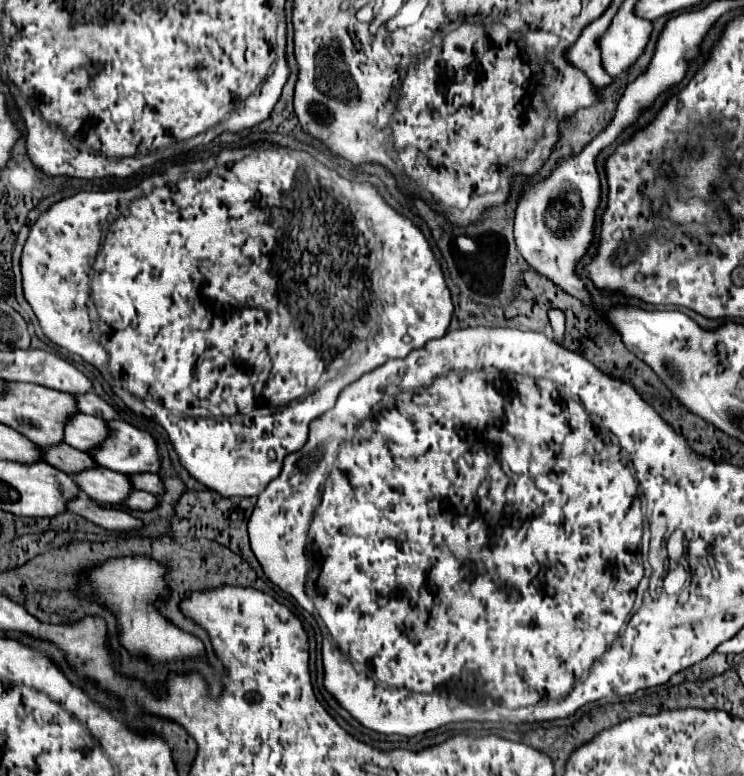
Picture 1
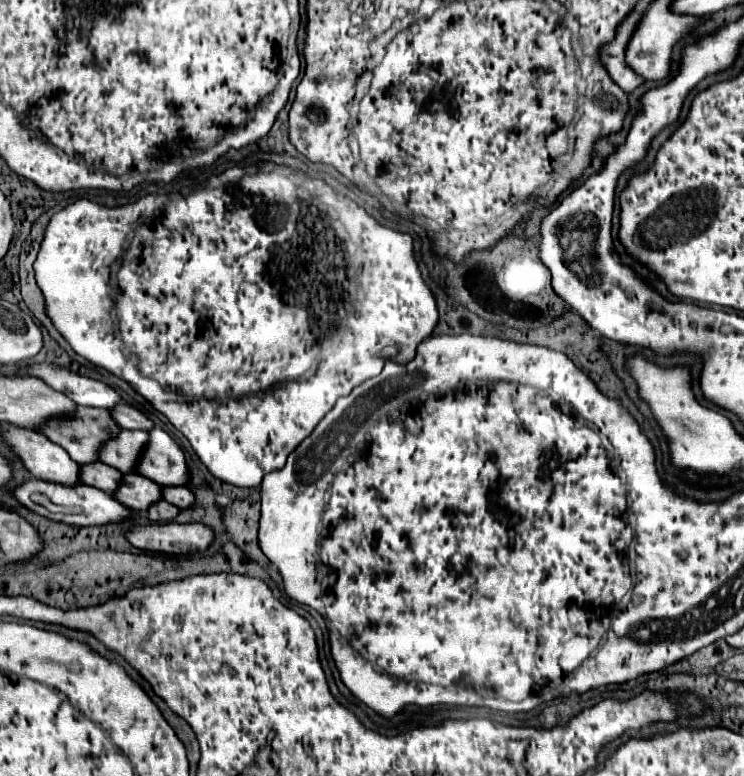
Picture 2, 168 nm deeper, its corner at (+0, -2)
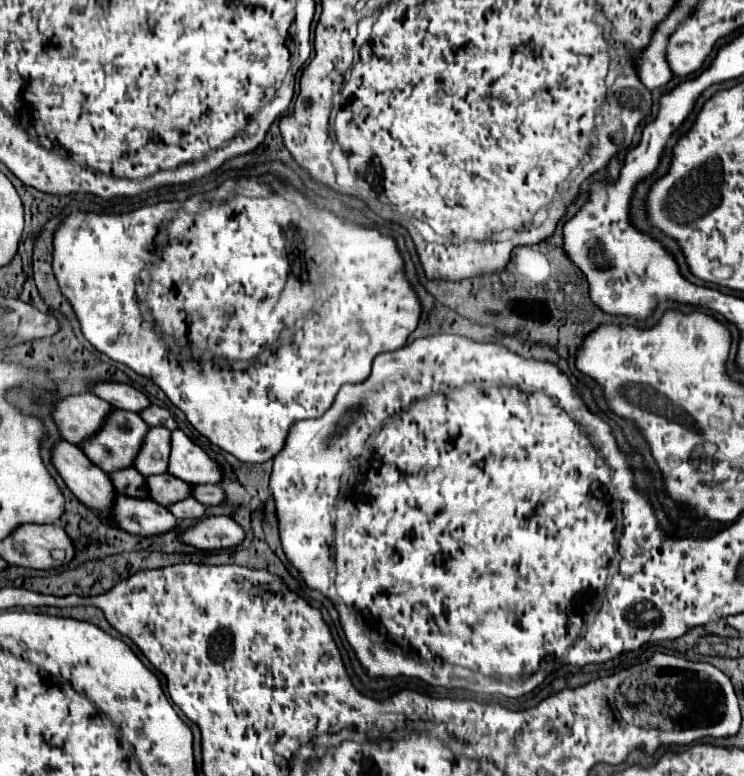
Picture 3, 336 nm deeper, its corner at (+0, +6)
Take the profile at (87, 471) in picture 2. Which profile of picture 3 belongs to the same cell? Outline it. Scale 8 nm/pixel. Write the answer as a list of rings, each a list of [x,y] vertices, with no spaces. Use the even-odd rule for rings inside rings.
[[[135,468],[117,470],[117,474],[113,474],[111,480],[113,480],[113,486],[119,494],[125,494],[131,498],[149,498],[145,476]]]

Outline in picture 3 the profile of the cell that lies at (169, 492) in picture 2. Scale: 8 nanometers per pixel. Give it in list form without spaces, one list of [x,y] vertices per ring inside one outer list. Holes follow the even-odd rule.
[[[219,484],[217,486],[195,486],[193,498],[199,500],[201,504],[205,504],[205,506],[217,506],[217,504],[225,502],[227,494]]]

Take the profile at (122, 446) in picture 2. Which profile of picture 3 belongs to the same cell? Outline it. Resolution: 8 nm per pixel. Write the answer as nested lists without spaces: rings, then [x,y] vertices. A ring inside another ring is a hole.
[[[151,428],[145,436],[141,446],[141,454],[137,456],[135,468],[143,476],[165,474],[169,466],[169,444],[171,444],[171,430],[167,428]]]

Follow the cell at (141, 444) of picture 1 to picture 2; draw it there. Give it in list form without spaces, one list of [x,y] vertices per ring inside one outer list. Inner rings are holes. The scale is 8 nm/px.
[[[161,428],[149,430],[149,442],[139,454],[135,472],[145,474],[145,478],[157,482],[159,486],[183,486],[189,480],[181,448]]]

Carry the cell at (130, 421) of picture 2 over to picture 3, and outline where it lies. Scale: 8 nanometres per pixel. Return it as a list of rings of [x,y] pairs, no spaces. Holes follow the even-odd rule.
[[[149,406],[149,410],[141,412],[141,418],[145,418],[151,426],[163,426],[167,430],[175,430],[177,422],[173,418],[173,414],[167,408],[159,408],[159,406]]]

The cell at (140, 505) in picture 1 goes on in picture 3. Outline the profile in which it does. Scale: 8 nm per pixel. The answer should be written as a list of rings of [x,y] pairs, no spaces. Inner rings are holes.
[[[187,498],[185,502],[177,502],[173,506],[169,506],[169,512],[173,516],[177,516],[179,520],[197,520],[205,516],[205,506],[201,502],[197,502],[195,498]]]

